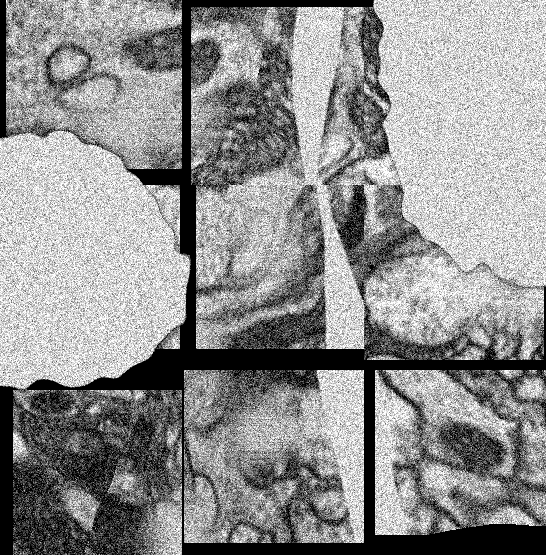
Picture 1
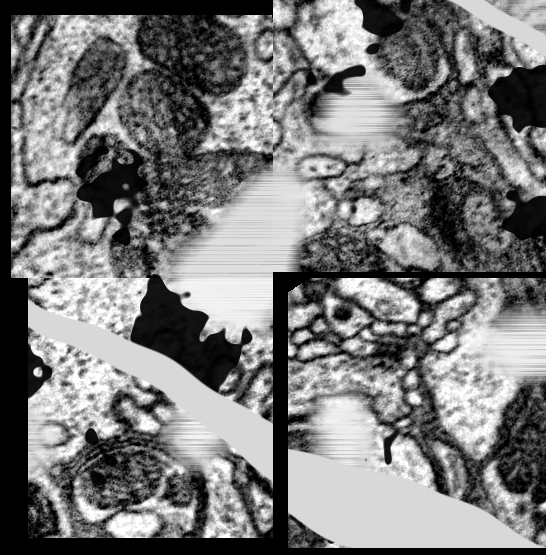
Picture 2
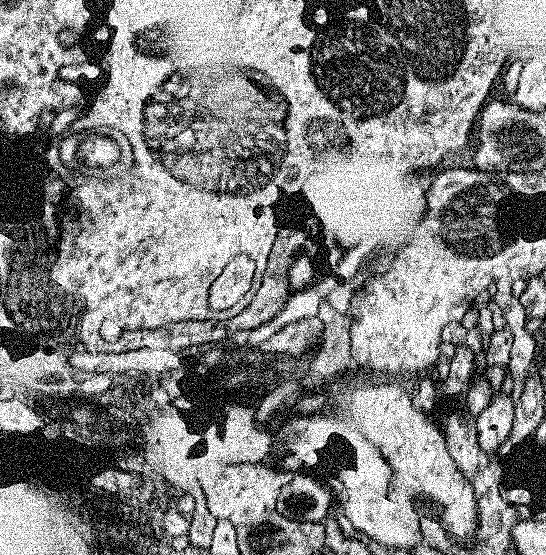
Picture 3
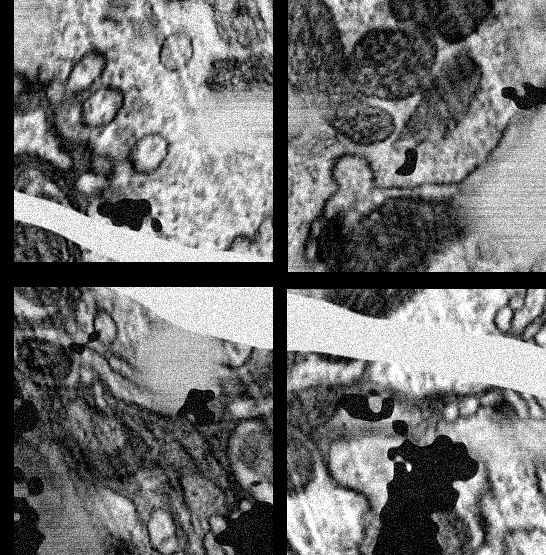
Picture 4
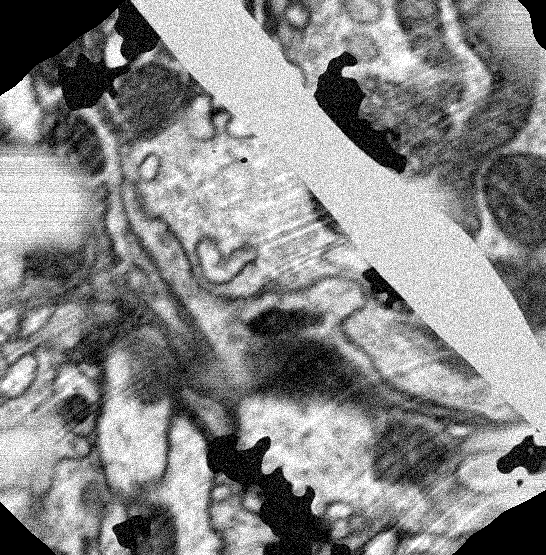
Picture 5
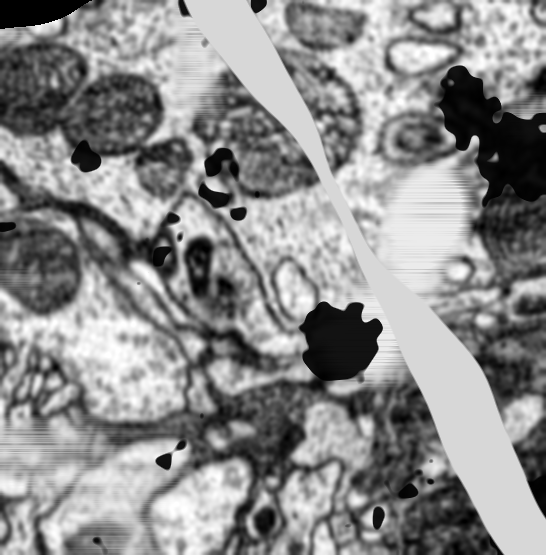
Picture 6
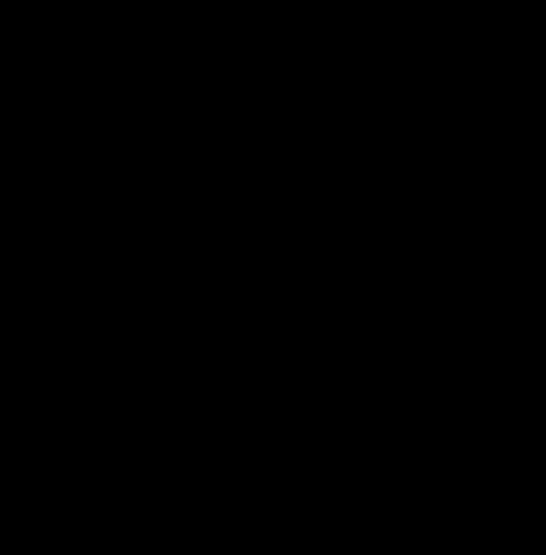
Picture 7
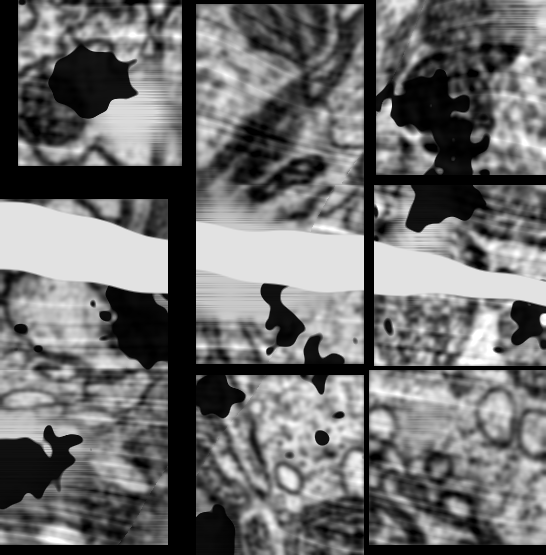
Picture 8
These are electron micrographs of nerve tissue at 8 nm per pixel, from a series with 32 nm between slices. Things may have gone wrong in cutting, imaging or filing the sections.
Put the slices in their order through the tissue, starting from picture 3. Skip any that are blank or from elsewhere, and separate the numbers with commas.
3, 6, 1, 8, 5, 2, 4

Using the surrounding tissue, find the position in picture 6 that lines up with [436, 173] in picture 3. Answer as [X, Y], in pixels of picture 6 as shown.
[61, 204]

